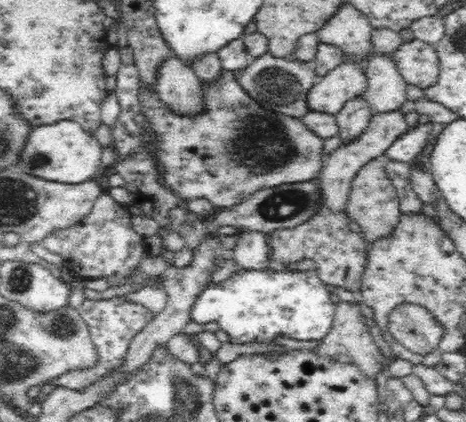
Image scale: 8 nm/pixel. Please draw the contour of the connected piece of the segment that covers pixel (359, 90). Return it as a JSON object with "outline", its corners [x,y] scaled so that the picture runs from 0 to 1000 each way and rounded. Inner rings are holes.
{"outline":[[[736,147],[676,197],[659,223],[667,263],[721,273],[745,237],[777,227],[788,209],[779,164],[758,147]]]}

